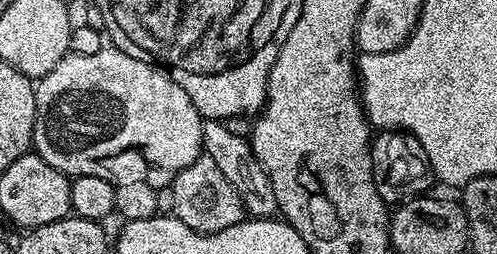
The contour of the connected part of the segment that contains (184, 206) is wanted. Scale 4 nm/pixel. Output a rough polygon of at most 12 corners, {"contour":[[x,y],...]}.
{"contour":[[199,155],[170,185],[173,217],[202,234],[245,219],[240,194]]}

